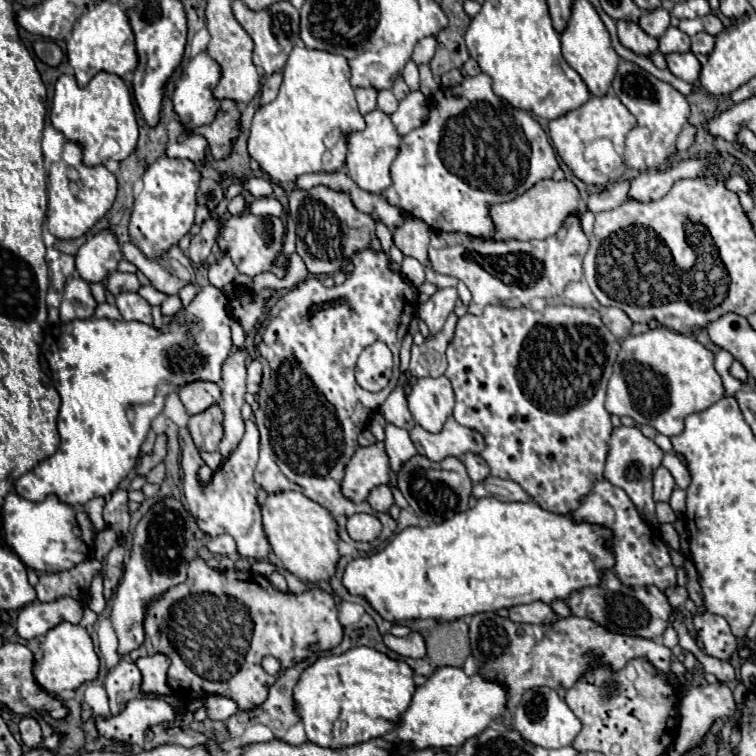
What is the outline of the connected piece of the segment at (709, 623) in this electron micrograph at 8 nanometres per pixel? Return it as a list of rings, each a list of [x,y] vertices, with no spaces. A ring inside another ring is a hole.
[[[714,613],[694,615],[694,627],[708,655],[718,659],[730,659],[738,651],[738,639],[732,635],[730,625],[724,617]]]

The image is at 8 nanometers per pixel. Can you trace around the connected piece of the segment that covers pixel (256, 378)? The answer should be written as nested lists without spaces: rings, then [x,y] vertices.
[[[252,361],[248,365],[248,393],[258,393],[260,391],[260,381],[262,381],[262,365],[260,361]]]

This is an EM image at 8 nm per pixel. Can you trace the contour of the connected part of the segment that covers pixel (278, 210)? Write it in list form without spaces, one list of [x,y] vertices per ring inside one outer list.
[[[262,197],[262,199],[256,199],[254,203],[250,203],[250,211],[254,215],[274,215],[274,217],[280,217],[282,215],[282,203],[274,197]]]

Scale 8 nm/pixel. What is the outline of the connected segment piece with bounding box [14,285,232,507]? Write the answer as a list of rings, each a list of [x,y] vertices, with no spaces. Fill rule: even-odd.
[[[206,285],[198,291],[192,303],[184,307],[184,311],[178,311],[172,317],[168,331],[156,329],[140,321],[126,323],[112,319],[70,321],[52,329],[52,333],[48,333],[44,339],[42,353],[50,363],[52,383],[62,399],[58,413],[60,447],[52,457],[44,459],[16,481],[16,493],[30,501],[42,501],[46,495],[54,493],[60,501],[72,507],[84,505],[94,497],[110,495],[136,467],[140,445],[150,431],[152,419],[162,411],[166,395],[196,381],[220,383],[222,363],[232,349],[230,321],[232,317],[228,315],[226,295],[220,289]]]

